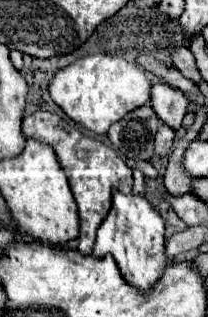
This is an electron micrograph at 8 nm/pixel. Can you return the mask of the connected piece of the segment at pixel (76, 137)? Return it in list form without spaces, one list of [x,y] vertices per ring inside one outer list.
[[[37,111],[29,117],[23,119],[23,135],[27,139],[41,141],[55,149],[57,161],[61,169],[65,171],[65,177],[69,181],[69,187],[75,195],[77,207],[79,207],[79,219],[81,219],[81,233],[77,239],[77,249],[83,255],[91,255],[93,243],[95,243],[95,231],[107,217],[111,209],[111,195],[113,189],[121,193],[131,193],[133,177],[131,177],[131,167],[105,143],[95,141],[91,137],[81,135],[77,129],[69,129],[69,123],[61,119],[57,113],[47,113],[47,111]]]

